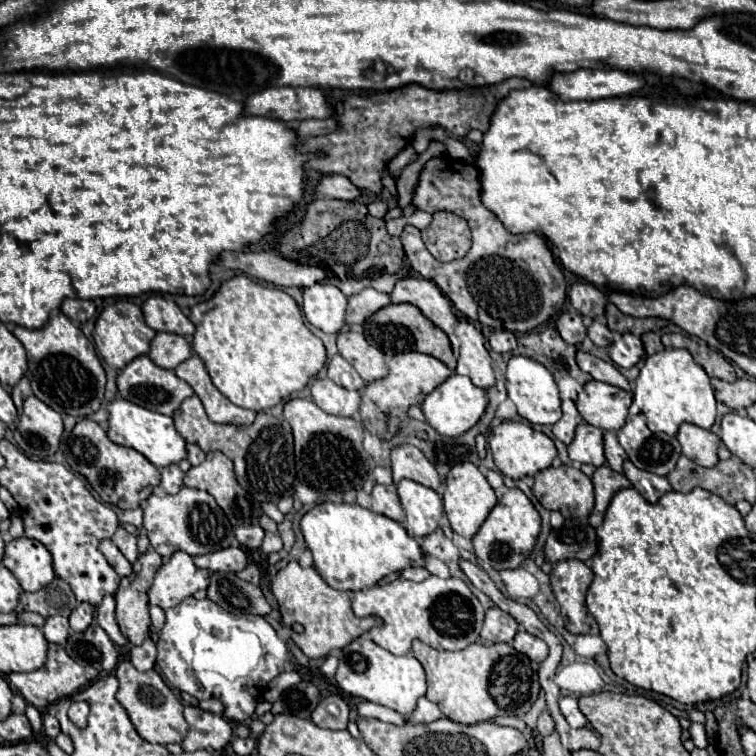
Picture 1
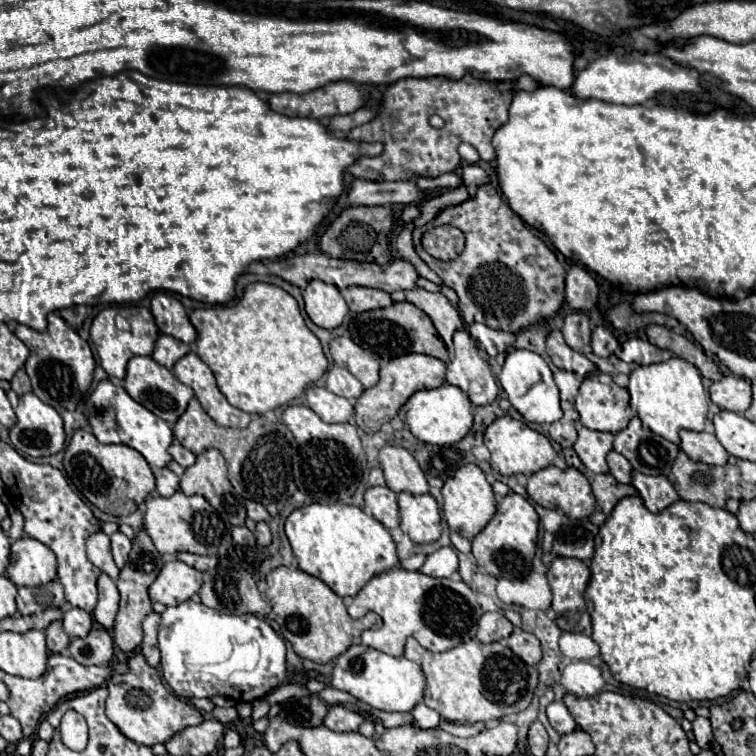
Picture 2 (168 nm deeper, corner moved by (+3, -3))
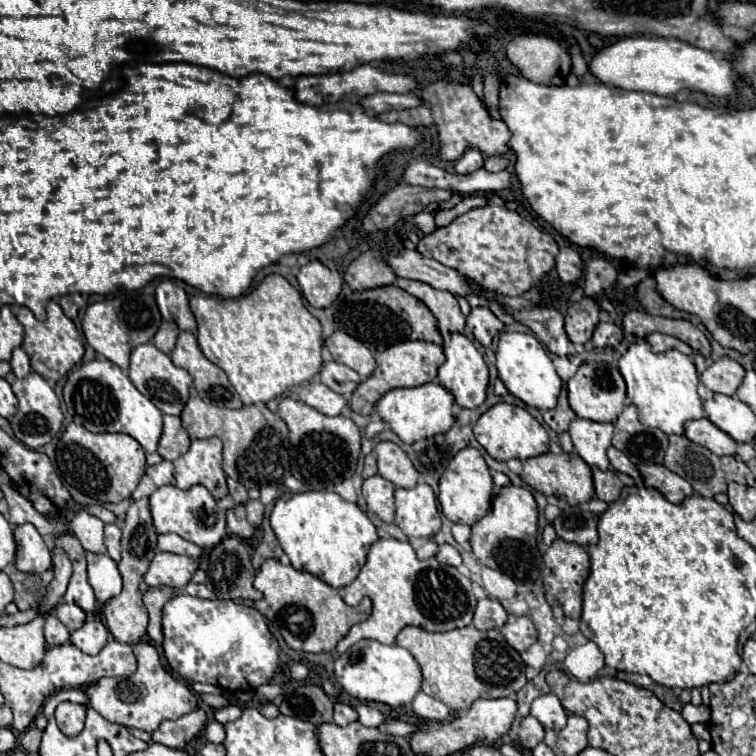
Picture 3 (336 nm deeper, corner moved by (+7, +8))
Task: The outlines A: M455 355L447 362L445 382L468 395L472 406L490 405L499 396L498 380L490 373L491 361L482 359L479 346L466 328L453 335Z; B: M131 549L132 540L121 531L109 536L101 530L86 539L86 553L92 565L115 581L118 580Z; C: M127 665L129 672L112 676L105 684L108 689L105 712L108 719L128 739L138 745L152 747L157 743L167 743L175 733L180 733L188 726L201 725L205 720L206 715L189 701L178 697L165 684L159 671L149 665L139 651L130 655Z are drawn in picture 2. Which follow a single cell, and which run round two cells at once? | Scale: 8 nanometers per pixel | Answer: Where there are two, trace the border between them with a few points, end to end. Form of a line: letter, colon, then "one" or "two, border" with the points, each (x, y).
A: one
B: two, border (109, 536), (113, 561), (121, 569)
C: one

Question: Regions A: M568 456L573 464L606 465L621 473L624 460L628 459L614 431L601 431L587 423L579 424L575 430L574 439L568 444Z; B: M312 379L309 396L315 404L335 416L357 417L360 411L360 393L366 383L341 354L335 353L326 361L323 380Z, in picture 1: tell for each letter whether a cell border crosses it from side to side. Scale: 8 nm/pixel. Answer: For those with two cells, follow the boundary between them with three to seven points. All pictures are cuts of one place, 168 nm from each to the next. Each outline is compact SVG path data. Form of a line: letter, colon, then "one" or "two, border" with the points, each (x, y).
A: two, border (603, 431), (603, 455), (606, 464)
B: two, border (324, 376), (329, 377), (348, 389), (357, 389), (360, 392)

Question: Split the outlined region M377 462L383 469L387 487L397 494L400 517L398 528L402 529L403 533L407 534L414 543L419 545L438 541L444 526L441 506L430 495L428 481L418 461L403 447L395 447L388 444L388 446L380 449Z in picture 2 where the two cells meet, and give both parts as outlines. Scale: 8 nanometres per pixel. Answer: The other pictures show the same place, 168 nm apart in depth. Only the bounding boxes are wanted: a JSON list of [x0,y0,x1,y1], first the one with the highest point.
[[378,447,429,496],[397,492,444,545]]

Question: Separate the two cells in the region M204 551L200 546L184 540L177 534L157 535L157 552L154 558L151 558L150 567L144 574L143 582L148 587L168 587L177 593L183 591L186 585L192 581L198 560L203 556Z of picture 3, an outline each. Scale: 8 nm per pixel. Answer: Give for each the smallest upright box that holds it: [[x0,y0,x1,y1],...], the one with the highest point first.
[[157,533,205,560],[143,551,198,593]]

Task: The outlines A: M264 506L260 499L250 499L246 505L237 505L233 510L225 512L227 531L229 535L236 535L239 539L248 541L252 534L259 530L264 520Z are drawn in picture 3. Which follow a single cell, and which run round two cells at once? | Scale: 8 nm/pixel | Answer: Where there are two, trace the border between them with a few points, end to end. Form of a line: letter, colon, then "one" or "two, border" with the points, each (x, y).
A: two, border (245, 505), (246, 519), (256, 531)

